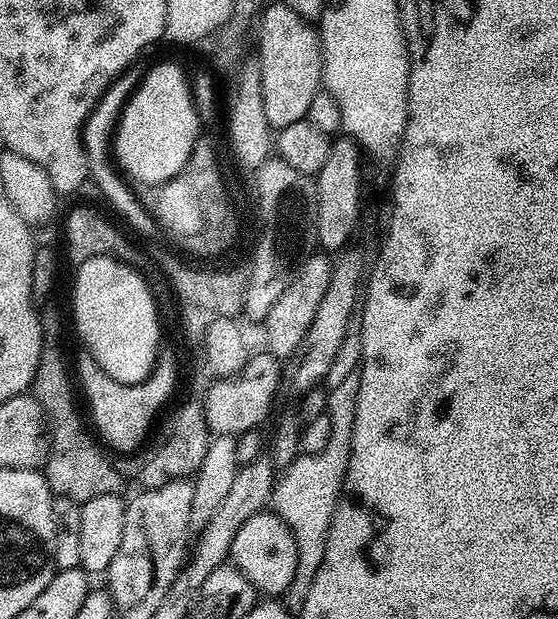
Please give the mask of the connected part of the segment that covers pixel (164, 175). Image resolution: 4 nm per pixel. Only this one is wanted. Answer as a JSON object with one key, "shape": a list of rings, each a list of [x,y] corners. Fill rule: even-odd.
{"shape":[[[159,62],[148,74],[144,73],[140,77],[135,93],[127,99],[127,105],[119,115],[117,129],[113,135],[113,154],[128,179],[140,178],[145,184],[144,187],[154,188],[162,182],[168,182],[173,176],[177,176],[177,172],[181,172],[181,168],[185,168],[195,141],[200,137],[201,123],[191,95],[189,74],[175,62]]]}

